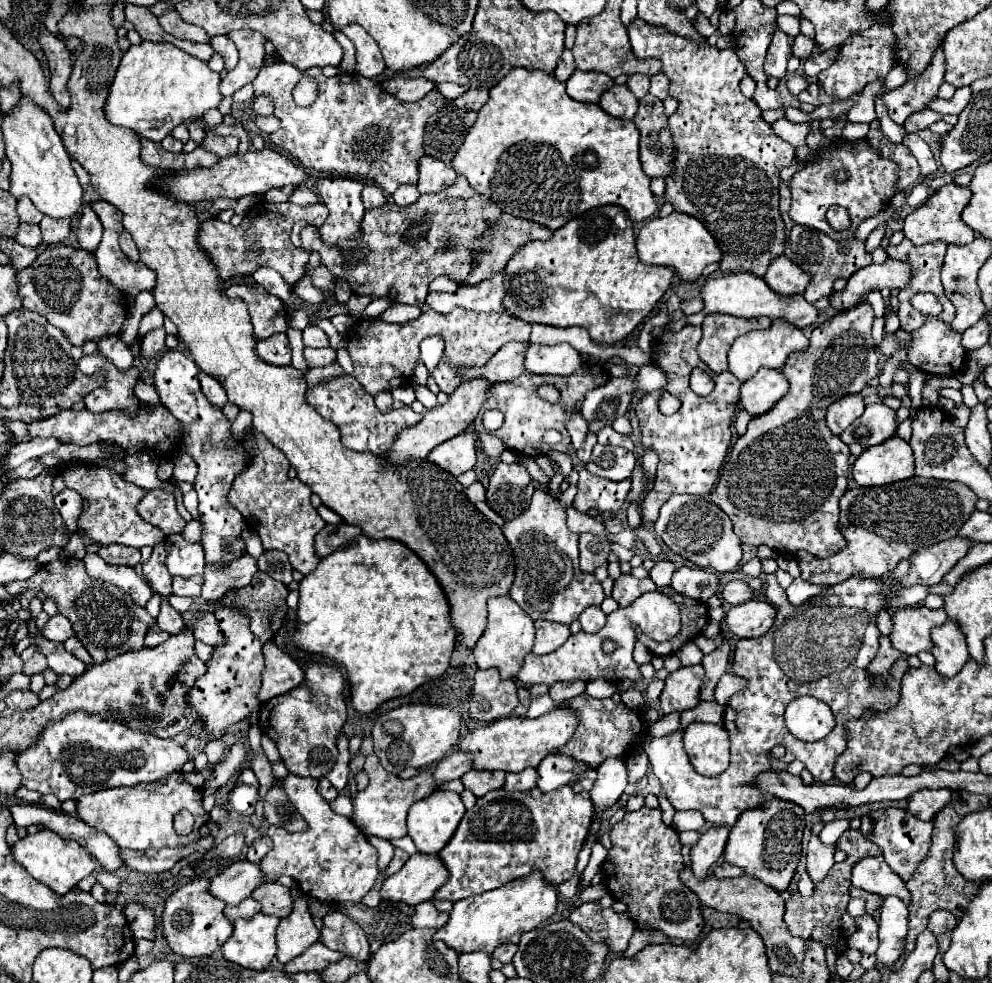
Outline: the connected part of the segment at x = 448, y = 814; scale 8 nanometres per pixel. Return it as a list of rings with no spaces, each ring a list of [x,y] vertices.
[[[435,790],[427,798],[415,802],[407,814],[407,828],[409,836],[413,838],[417,852],[421,854],[439,854],[439,850],[451,840],[455,834],[461,818],[465,814],[465,806],[461,802],[461,796],[457,792],[447,790]]]

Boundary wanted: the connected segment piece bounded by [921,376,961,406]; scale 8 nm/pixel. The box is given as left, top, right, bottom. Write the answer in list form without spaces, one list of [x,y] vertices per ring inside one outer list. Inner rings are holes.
[[[931,376],[927,378],[923,390],[921,390],[921,400],[923,406],[937,406],[939,390],[941,388],[961,388],[961,382],[953,376]]]

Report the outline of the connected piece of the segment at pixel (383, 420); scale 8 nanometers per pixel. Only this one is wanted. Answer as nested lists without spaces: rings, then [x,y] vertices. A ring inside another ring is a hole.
[[[349,374],[323,380],[317,386],[307,388],[305,398],[323,418],[337,424],[337,428],[341,430],[343,446],[357,452],[371,452],[381,456],[393,444],[393,438],[397,436],[397,432],[401,432],[401,428],[419,422],[419,414],[413,412],[409,406],[403,406],[399,410],[393,408],[389,412],[379,412],[373,402],[373,396],[369,396],[363,390],[363,386]]]

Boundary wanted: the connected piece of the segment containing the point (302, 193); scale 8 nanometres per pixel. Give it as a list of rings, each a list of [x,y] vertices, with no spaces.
[[[298,188],[293,192],[293,196],[291,196],[291,200],[295,202],[295,204],[303,204],[303,206],[309,206],[309,204],[315,204],[317,202],[317,198],[313,196],[313,192],[309,188]]]

